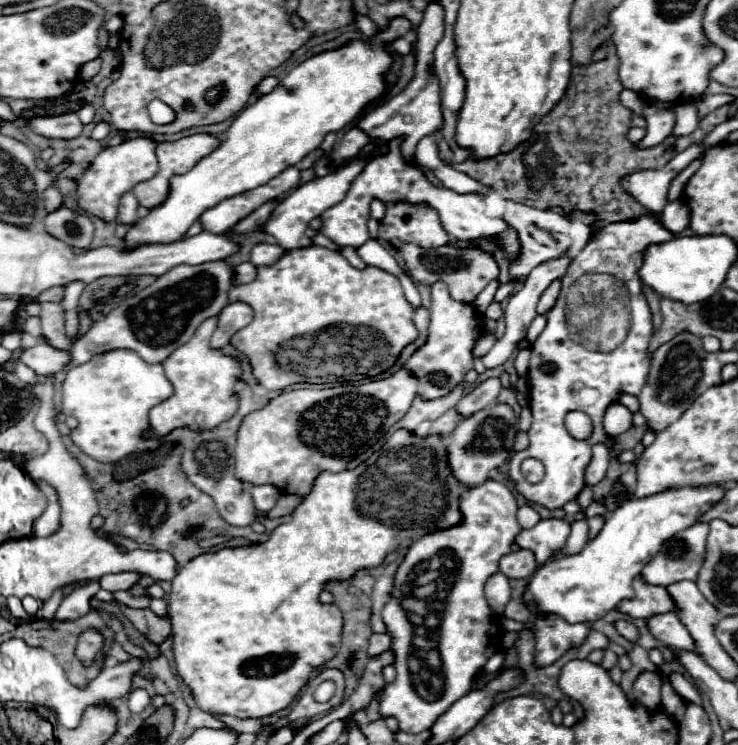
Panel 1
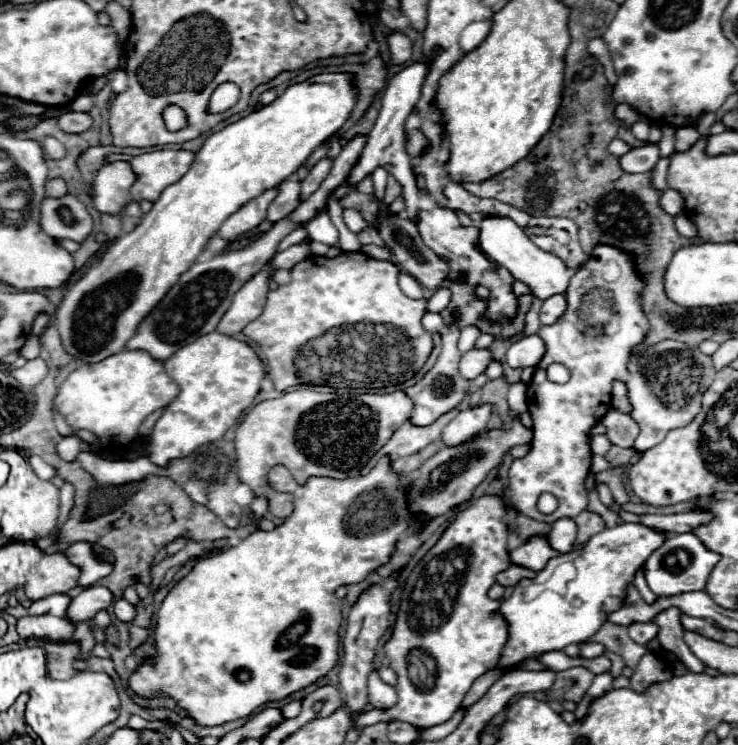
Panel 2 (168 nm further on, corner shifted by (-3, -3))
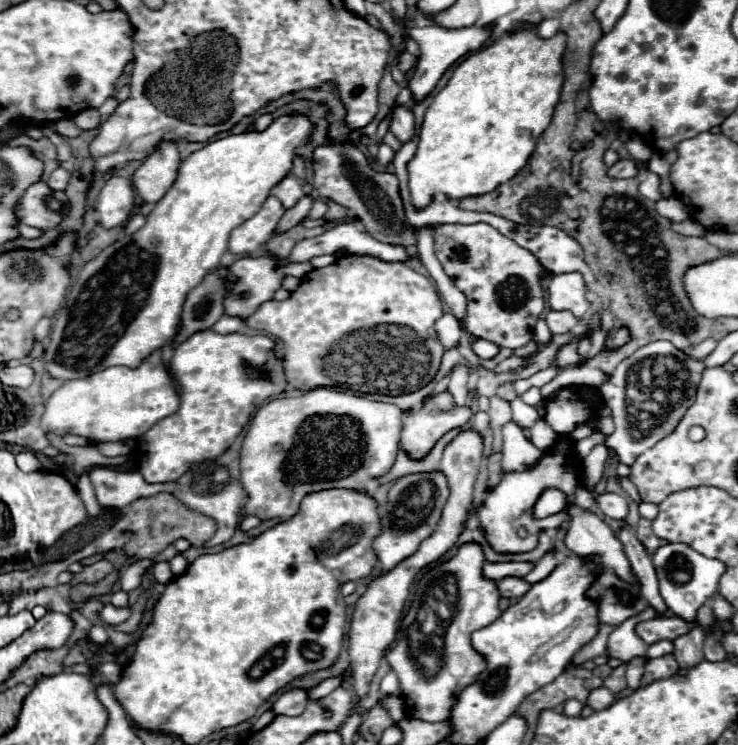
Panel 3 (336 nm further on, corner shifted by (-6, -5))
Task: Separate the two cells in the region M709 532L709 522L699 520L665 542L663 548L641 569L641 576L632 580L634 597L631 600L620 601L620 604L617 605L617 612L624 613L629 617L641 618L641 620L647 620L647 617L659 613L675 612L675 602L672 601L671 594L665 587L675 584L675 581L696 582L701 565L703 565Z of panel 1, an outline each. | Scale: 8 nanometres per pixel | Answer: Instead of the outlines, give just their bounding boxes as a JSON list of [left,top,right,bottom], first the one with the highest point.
[[641,520,709,588],[617,576,675,620]]

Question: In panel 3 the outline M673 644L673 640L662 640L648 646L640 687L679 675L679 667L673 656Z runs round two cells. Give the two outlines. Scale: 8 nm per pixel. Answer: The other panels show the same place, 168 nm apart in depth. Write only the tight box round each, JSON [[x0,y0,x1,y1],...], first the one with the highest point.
[[646,640,673,658],[640,653,679,687]]

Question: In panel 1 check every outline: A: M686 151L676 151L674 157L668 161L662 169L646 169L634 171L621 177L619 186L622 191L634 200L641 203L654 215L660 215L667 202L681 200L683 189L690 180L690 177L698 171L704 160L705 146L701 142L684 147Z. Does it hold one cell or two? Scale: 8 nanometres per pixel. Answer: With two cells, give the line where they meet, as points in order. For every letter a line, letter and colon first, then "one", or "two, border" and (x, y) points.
A: two, border (704, 152), (701, 152), (693, 159), (671, 181), (667, 191), (667, 196), (670, 200)

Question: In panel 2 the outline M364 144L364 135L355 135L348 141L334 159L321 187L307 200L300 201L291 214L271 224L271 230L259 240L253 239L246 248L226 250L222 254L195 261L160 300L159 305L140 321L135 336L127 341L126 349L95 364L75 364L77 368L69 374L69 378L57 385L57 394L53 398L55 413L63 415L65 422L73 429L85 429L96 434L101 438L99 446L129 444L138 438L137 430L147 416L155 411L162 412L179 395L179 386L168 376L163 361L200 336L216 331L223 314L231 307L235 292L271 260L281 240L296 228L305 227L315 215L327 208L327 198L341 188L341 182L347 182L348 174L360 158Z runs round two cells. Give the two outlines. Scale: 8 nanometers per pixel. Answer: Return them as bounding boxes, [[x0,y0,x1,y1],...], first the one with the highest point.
[[127,135,366,361],[53,349,179,446]]

